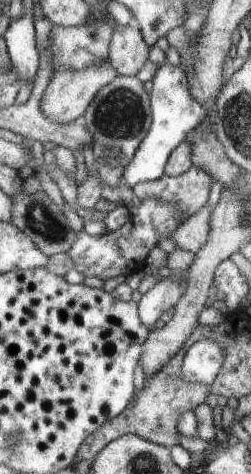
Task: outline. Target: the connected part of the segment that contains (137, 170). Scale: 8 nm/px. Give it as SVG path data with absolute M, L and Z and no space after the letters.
M165 63L152 78L151 95L152 126L147 137L139 146L133 161L123 170L123 181L126 187L134 190L140 183L152 182L165 175L169 158L173 150L187 139L187 135L199 129L207 117L207 109L193 99L187 75L183 66L175 67Z

